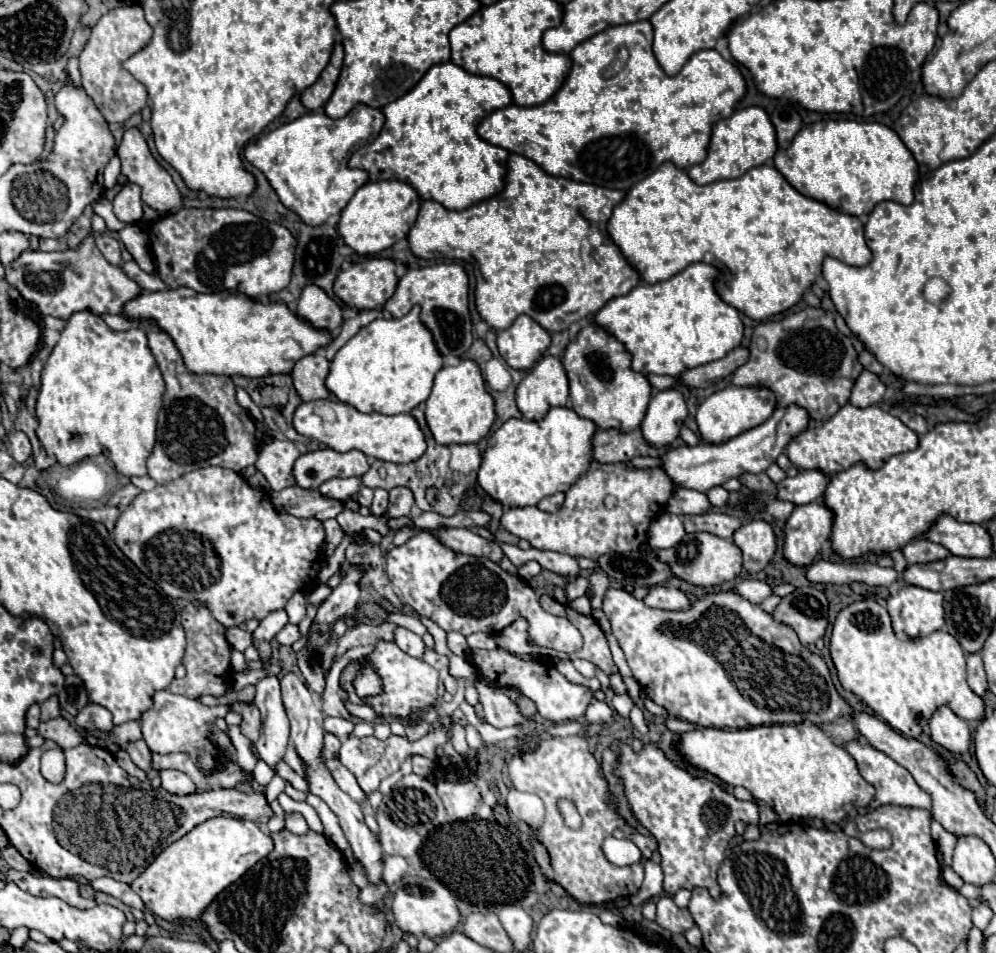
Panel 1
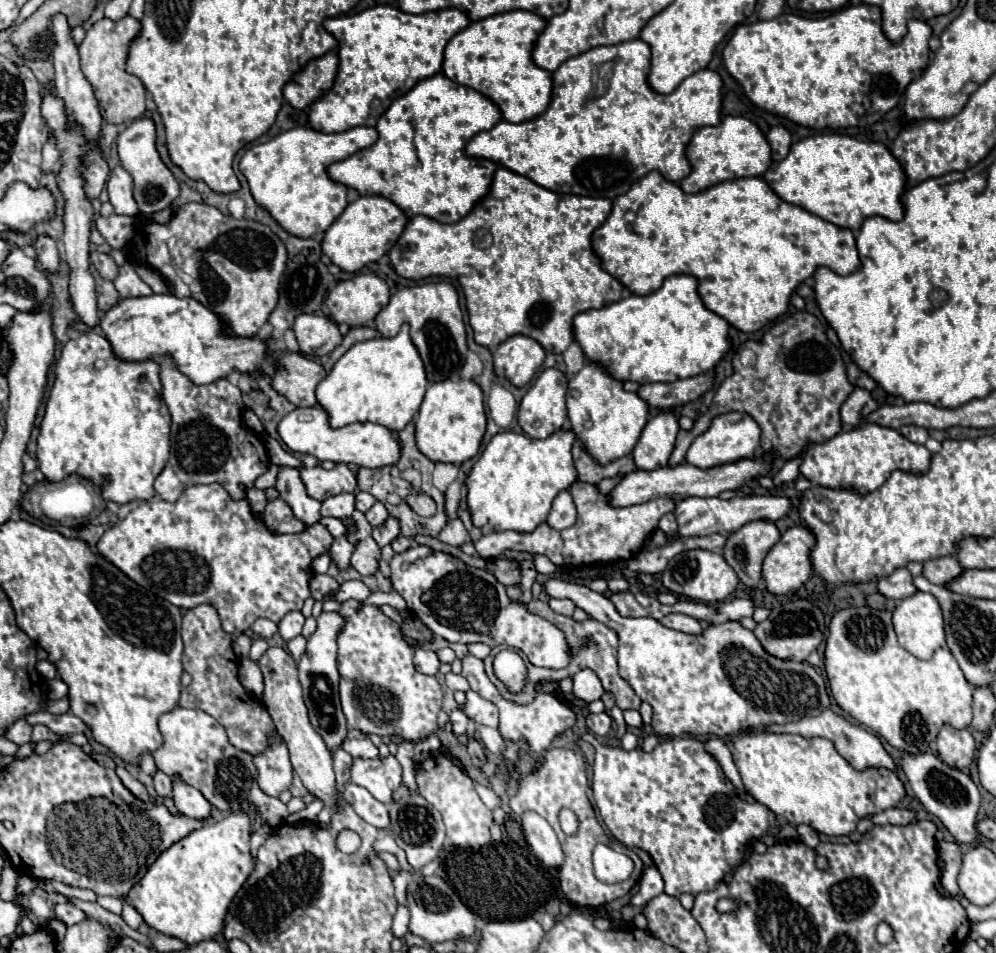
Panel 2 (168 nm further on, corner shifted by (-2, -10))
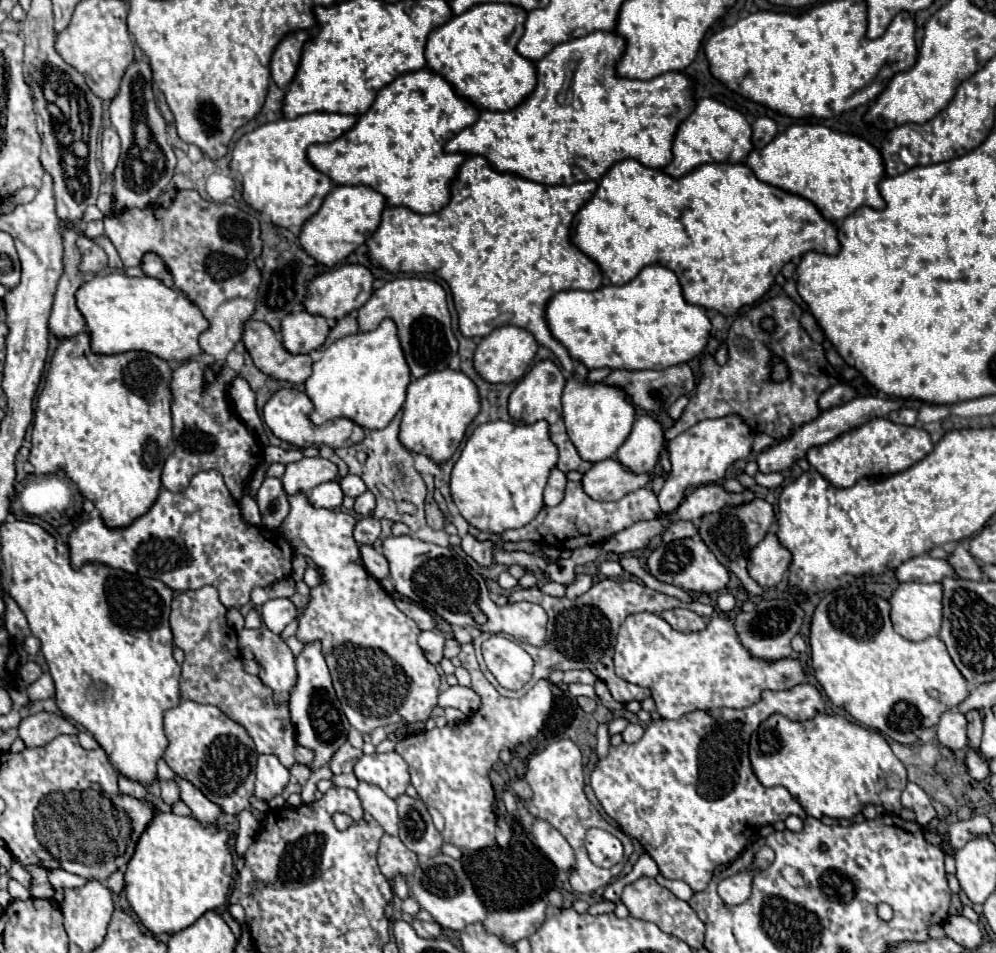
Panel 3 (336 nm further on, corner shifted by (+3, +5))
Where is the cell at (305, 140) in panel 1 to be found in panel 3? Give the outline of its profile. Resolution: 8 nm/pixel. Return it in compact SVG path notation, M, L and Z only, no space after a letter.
M307 113L295 119L279 119L245 133L235 149L229 167L241 175L243 199L255 211L269 215L277 227L301 227L325 199L331 179L307 161L307 147L313 143L331 143L355 125L353 115Z

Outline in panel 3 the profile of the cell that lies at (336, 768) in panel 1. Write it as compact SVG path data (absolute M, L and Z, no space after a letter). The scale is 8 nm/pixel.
M359 783L357 793L361 797L361 805L367 813L375 817L375 821L385 829L389 835L397 835L397 825L399 825L399 815L397 815L397 803L395 799L387 797L381 789L369 783Z

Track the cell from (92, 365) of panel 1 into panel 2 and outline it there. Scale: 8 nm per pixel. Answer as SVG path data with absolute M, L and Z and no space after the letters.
M96 332L78 334L62 346L62 354L56 362L56 380L50 390L46 412L40 424L38 436L38 468L50 482L64 480L70 474L80 474L84 478L102 484L102 494L106 500L116 500L120 504L136 498L154 496L154 480L162 472L170 454L170 414L160 398L158 384L160 366L154 360L144 362L124 362L120 360L106 336Z

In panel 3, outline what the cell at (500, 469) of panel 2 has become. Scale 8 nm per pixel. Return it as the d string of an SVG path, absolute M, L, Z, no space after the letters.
M489 421L479 425L467 439L453 471L451 497L463 519L487 533L503 533L527 525L543 507L543 489L549 471L557 463L557 447L549 441L545 421L519 425Z

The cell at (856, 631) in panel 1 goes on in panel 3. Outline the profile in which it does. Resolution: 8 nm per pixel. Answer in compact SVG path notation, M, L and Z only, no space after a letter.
M837 589L833 593L827 593L815 607L809 645L815 679L821 683L829 701L845 709L865 727L877 729L885 737L905 745L917 743L919 735L925 729L937 725L939 717L945 711L955 709L969 695L967 681L961 677L961 673L957 673L957 667L953 665L945 643L937 637L929 637L921 643L903 639L891 625L889 603L869 591Z

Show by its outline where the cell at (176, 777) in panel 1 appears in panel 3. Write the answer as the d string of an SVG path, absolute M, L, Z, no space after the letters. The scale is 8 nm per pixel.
M177 777L177 785L181 789L181 799L183 803L193 811L193 817L203 823L203 825L215 825L217 819L221 817L221 809L211 803L197 787L193 787L189 781Z

